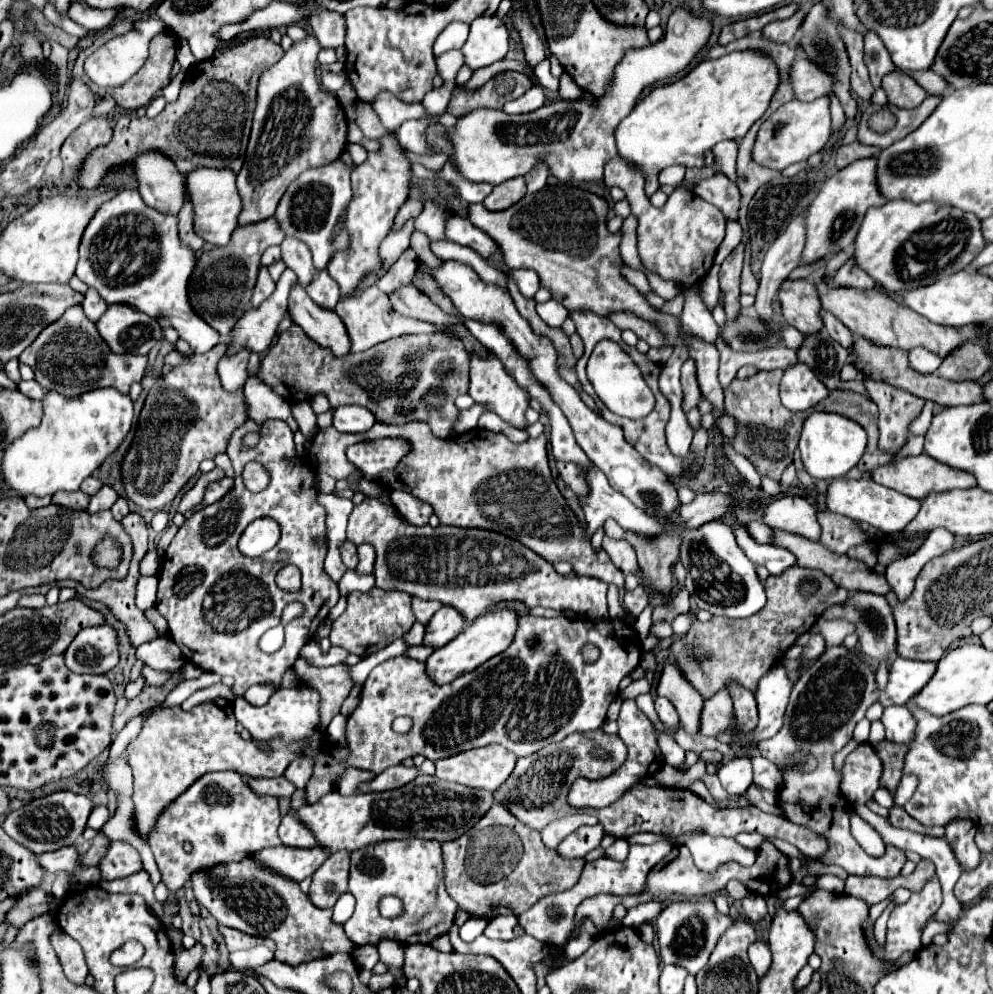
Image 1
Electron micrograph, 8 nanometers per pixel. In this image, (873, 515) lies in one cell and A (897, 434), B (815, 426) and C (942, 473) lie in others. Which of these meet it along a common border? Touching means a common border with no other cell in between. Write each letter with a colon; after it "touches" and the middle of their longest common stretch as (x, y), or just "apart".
A: apart
B: touches (836, 478)
C: touches (895, 489)

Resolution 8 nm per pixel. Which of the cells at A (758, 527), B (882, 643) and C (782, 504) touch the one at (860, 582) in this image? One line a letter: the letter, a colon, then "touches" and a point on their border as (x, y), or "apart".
A: touches (772, 535)
B: touches (868, 591)
C: touches (795, 534)

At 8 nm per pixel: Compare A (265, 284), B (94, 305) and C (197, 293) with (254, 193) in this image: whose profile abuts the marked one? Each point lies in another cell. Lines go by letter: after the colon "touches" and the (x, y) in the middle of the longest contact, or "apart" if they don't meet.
A: apart
B: apart
C: touches (255, 222)

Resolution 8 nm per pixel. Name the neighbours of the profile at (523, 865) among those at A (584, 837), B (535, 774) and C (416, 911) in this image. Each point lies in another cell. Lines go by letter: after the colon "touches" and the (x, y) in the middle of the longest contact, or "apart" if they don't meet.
A: touches (566, 858)
B: touches (518, 818)
C: touches (443, 860)

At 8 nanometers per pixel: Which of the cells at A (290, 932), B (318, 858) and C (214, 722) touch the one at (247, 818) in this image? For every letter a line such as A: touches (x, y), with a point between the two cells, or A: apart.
A: touches (218, 864)
B: touches (266, 847)
C: touches (187, 789)

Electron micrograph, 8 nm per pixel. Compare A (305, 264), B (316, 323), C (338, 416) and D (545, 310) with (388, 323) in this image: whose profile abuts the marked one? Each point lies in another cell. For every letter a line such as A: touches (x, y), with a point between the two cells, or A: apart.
A: apart
B: touches (345, 328)
C: apart
D: apart

